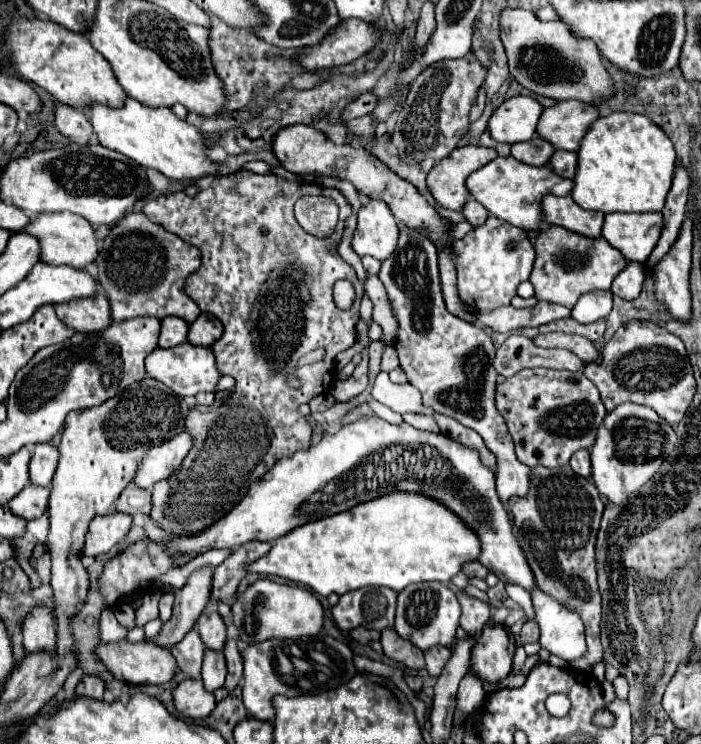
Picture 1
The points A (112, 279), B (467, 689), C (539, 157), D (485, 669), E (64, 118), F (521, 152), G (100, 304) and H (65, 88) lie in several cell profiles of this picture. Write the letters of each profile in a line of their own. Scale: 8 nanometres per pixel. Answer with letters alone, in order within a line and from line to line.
A
B
C F
D
E
G
H

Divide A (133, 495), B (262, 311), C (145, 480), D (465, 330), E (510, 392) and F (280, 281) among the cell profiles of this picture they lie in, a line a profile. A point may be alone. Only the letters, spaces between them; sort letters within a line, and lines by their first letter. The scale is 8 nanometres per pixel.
A
B F
C
D
E

